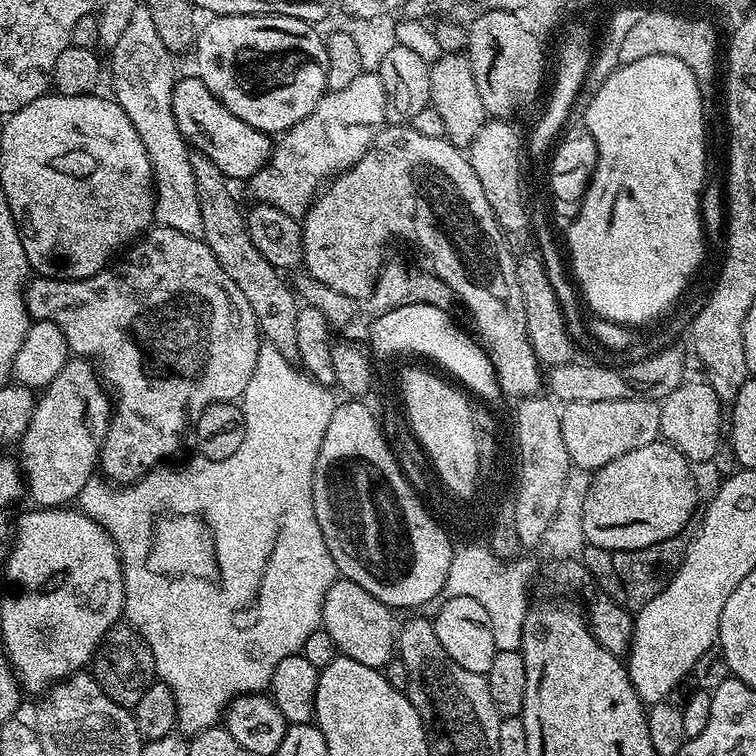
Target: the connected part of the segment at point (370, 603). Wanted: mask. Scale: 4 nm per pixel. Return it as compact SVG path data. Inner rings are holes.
M338 578L330 590L326 590L320 623L326 634L334 638L339 655L354 658L354 662L362 662L362 666L383 669L384 665L391 662L398 644L398 628L395 623L392 625L392 616L393 609L378 602L370 590L362 590L358 582Z

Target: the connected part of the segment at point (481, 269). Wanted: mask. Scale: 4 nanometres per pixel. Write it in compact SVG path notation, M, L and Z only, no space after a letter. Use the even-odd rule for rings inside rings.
M388 126L381 130L376 136L376 141L372 147L362 154L362 158L354 167L341 172L317 195L307 212L302 217L302 227L304 230L304 263L307 275L314 277L318 282L330 286L330 290L338 290L338 294L350 294L350 298L361 302L371 294L374 283L374 270L381 267L380 247L387 242L391 236L401 236L404 240L409 240L412 244L417 244L422 251L428 255L428 260L432 263L431 271L455 294L457 301L468 307L468 312L472 315L472 320L476 323L476 328L480 331L478 340L488 353L488 361L492 364L492 369L496 371L496 380L500 383L500 391L505 397L523 398L537 395L542 388L542 365L537 360L534 350L530 346L530 338L526 330L526 310L522 306L522 290L518 290L518 274L516 273L517 257L512 256L508 249L506 233L496 221L496 216L492 212L490 202L482 190L482 182L478 182L478 174L474 174L471 159L461 149L456 148L445 137L427 137L420 134L418 130L411 126Z

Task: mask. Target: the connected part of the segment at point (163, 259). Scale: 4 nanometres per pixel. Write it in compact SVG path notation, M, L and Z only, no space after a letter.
M156 226L139 242L133 243L127 249L127 252L128 257L125 260L117 259L111 266L104 268L90 278L58 280L37 275L35 278L29 279L24 290L24 305L28 307L29 317L33 321L49 320L54 322L54 326L58 326L58 330L62 330L62 334L66 334L69 353L73 357L83 358L91 362L97 373L102 374L107 387L109 389L116 388L112 421L108 423L108 433L104 439L104 445L100 447L98 461L99 471L104 471L105 474L103 473L103 475L116 486L133 484L136 480L141 480L153 468L163 465L167 461L164 460L167 456L172 456L179 450L180 443L184 440L184 435L187 432L189 435L190 425L193 423L194 418L200 416L202 410L206 410L206 406L217 404L218 402L239 401L250 382L250 374L254 374L254 366L258 362L258 354L262 343L260 327L256 324L254 310L250 306L246 294L242 294L242 290L238 290L238 286L234 286L230 282L226 270L222 270L222 266L218 266L218 258L214 258L210 246L206 246L203 238L200 236L187 236L173 228Z

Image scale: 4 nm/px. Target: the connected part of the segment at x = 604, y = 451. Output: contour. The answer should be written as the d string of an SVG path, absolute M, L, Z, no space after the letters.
M642 396L564 404L560 416L566 450L571 463L580 470L601 468L622 454L630 454L630 450L638 450L638 446L650 446L661 439L659 403Z

